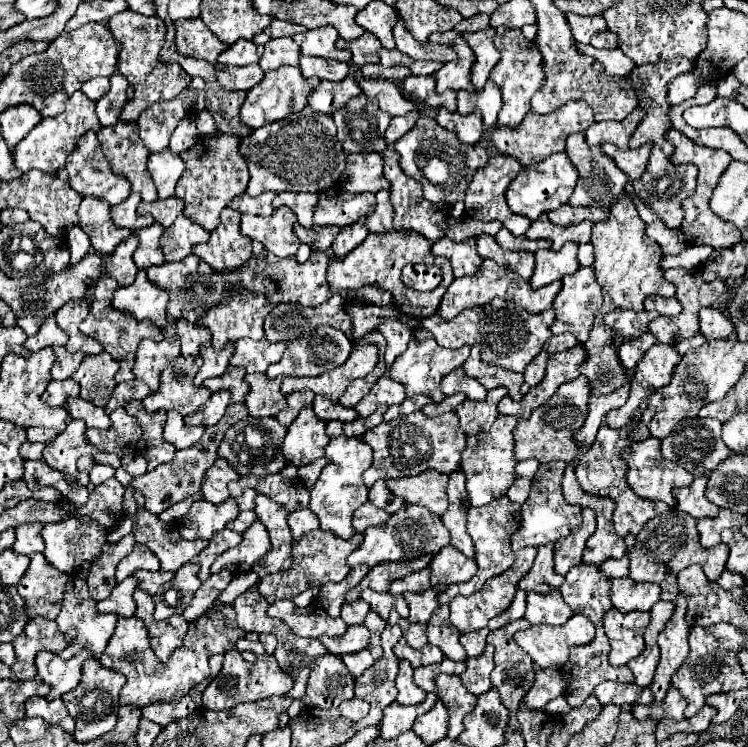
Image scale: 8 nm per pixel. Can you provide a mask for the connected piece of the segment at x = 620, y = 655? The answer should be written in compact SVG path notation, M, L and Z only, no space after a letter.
M610 609L604 619L604 631L610 641L610 653L608 661L612 667L626 665L630 659L638 657L644 649L644 629L650 621L650 613L632 611L632 613L620 613L618 609Z

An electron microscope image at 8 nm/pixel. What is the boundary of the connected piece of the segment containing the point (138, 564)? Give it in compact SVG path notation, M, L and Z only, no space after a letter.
M136 545L132 549L130 555L126 555L116 569L116 581L124 581L126 577L130 577L134 571L138 569L146 569L146 571L158 571L160 569L160 561L154 553L150 553L150 549L146 549L144 545Z

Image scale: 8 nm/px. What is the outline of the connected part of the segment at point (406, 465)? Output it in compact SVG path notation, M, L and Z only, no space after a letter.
M422 411L396 417L394 421L384 421L382 425L366 431L362 439L374 449L374 463L368 471L364 471L366 487L374 485L378 479L414 477L426 469L452 473L460 465L460 455L466 447L466 435L462 433L454 411L438 417L428 417Z

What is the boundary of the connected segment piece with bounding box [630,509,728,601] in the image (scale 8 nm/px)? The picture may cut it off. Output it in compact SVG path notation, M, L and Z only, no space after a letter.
M670 509L646 521L646 525L636 535L636 543L630 551L630 577L640 579L642 583L658 583L662 587L662 599L676 601L680 593L676 579L682 569L686 569L692 563L698 563L710 581L718 581L720 573L726 567L726 559L728 559L728 549L724 543L716 545L714 549L702 549L698 541L696 519L678 509Z

